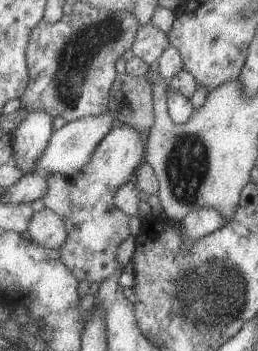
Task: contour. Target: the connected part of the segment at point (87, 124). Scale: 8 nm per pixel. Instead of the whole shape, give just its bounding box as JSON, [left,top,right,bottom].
[37,110,116,177]

